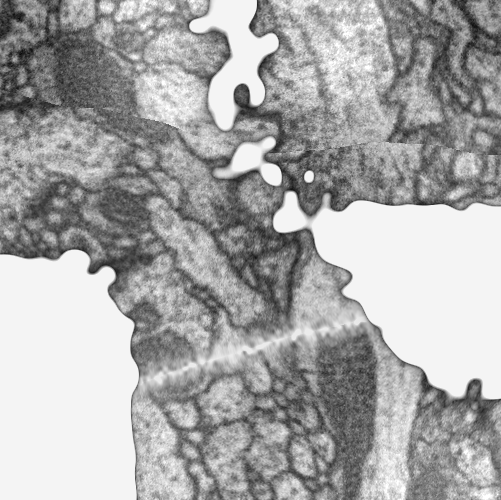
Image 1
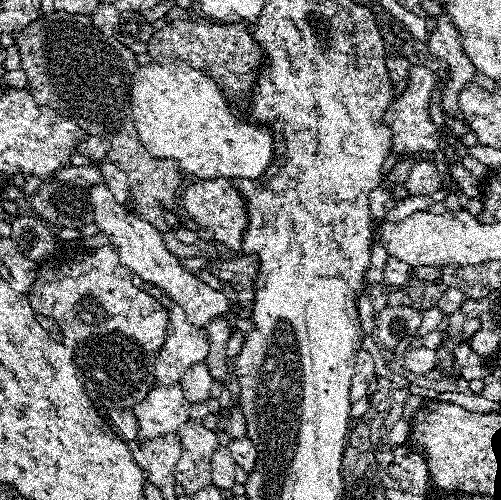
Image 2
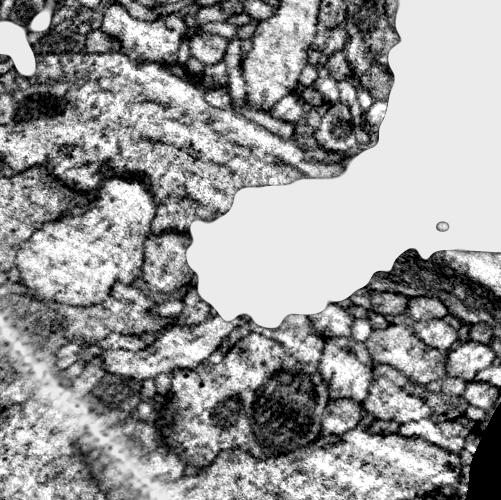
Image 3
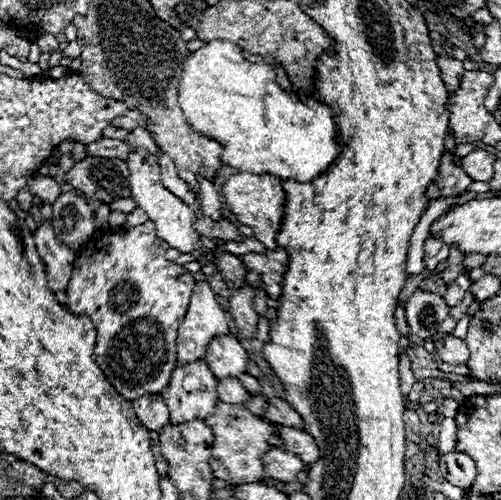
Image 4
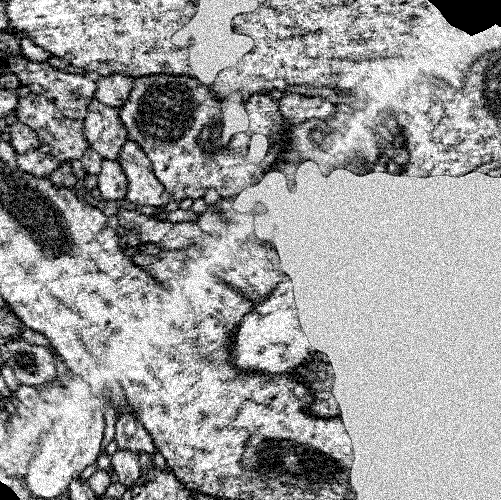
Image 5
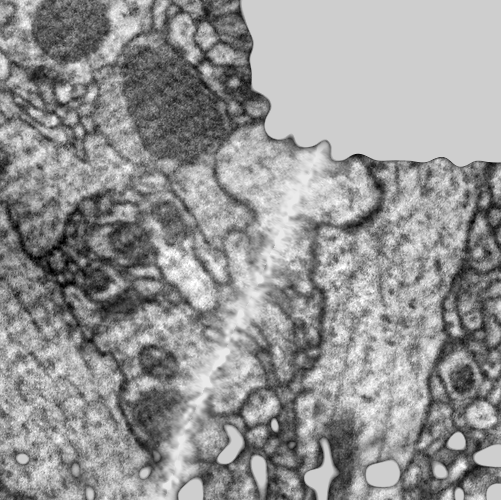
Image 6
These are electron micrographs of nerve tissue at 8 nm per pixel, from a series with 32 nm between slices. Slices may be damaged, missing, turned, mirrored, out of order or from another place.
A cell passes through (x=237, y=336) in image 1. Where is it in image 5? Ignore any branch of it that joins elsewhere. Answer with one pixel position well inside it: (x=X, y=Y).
(x=142, y=187)

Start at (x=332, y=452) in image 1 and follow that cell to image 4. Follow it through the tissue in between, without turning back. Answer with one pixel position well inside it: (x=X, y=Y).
(x=300, y=441)

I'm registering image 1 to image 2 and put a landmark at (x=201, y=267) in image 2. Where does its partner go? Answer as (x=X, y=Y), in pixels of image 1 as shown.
(x=245, y=264)

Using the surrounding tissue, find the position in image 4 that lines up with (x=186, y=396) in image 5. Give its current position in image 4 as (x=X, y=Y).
(x=390, y=159)

